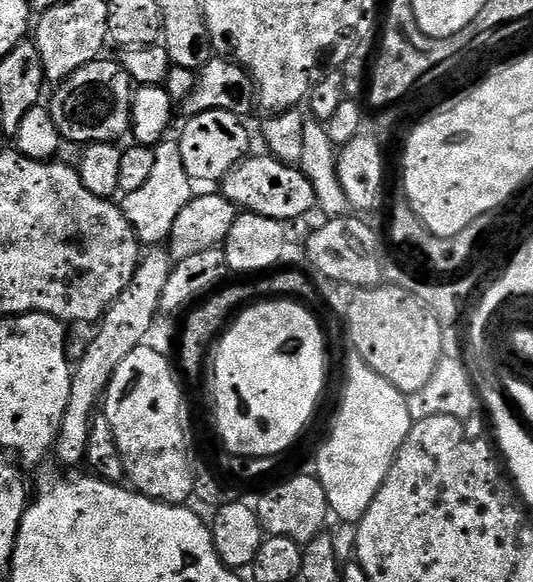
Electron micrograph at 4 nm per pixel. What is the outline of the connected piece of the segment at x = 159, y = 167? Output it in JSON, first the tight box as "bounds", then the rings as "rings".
{"bounds":[122,138,194,246],"rings":[[[165,138],[155,145],[155,149],[150,179],[139,190],[127,193],[122,201],[124,217],[128,219],[134,234],[144,246],[163,245],[169,239],[178,214],[181,214],[194,197],[194,182],[186,174],[186,166],[182,166],[182,150],[179,143],[175,139]]]}

